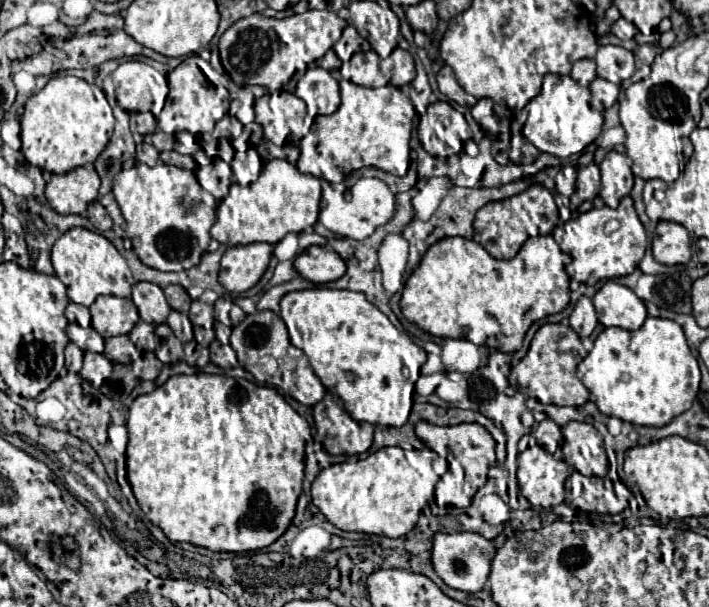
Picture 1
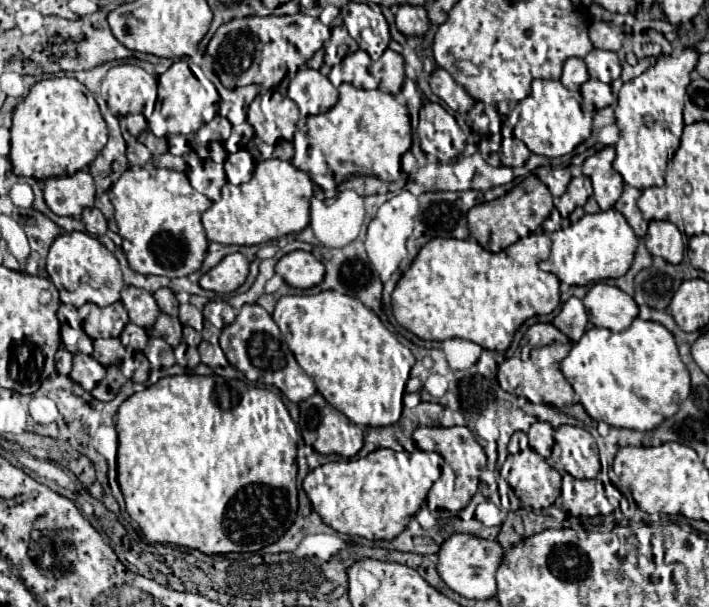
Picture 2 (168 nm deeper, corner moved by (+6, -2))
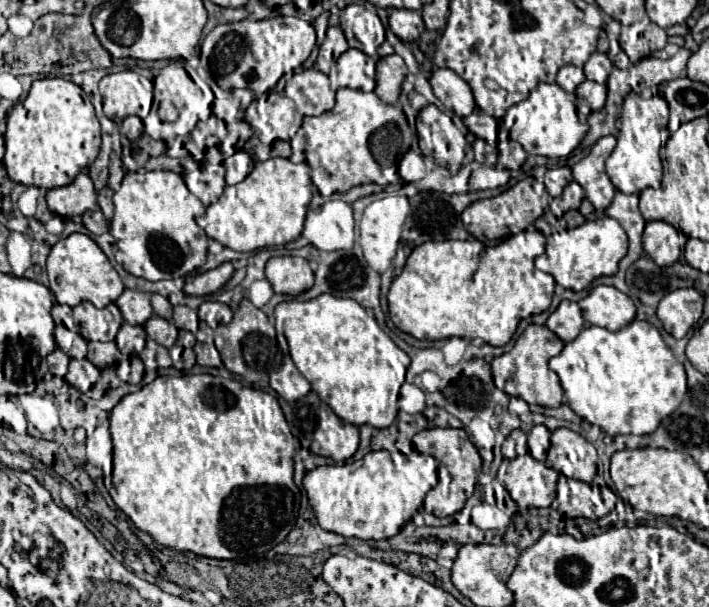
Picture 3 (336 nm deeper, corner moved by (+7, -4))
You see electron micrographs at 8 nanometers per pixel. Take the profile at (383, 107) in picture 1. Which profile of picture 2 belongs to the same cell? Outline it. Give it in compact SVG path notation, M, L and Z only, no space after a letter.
M351 84L339 86L339 102L325 114L309 116L306 132L297 132L293 138L295 156L293 164L303 168L316 186L333 192L343 180L351 176L377 176L385 182L395 182L401 176L401 156L411 148L411 122L407 106L401 104L393 94L381 90L361 90Z

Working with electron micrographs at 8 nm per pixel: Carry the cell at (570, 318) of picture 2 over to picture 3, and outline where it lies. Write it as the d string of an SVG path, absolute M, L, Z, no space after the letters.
M562 300L562 304L550 314L546 326L562 340L562 342L570 342L578 336L578 332L584 326L584 318L582 318L582 310L578 308L578 302L572 300Z

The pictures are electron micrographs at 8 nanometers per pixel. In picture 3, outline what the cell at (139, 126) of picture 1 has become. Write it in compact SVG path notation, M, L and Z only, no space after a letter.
M128 116L126 120L123 120L119 125L120 134L128 138L128 140L138 140L142 136L142 130L144 130L144 124L138 116Z

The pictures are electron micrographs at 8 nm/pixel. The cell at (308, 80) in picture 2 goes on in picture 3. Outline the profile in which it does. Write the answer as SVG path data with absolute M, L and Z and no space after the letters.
M304 70L294 74L286 84L286 96L294 100L302 116L318 116L334 106L334 90L328 76L318 70Z

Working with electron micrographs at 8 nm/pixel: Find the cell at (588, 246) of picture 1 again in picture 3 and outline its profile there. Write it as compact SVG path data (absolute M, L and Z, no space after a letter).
M604 216L598 220L586 220L584 224L572 230L548 236L546 252L540 258L536 258L536 268L552 274L556 284L580 292L588 288L596 278L616 274L622 256L626 256L626 248L626 232L622 232L618 220L610 220L610 216Z

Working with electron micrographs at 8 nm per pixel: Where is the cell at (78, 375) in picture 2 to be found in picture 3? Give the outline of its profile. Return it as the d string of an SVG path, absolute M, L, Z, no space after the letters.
M70 360L70 368L68 368L68 374L66 374L66 380L78 388L80 392L88 392L96 380L100 378L100 370L90 362L90 360Z

